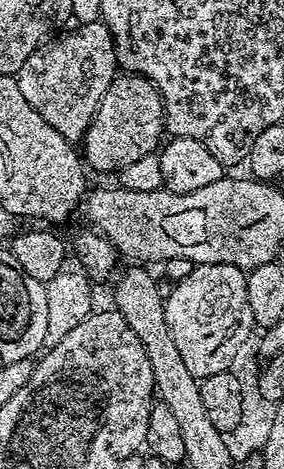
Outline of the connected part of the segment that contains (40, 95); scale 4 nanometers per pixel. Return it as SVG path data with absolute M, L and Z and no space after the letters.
M99 20L79 25L76 29L39 46L16 75L20 92L28 104L71 142L81 141L85 137L100 100L106 97L118 74L114 41L107 26Z

